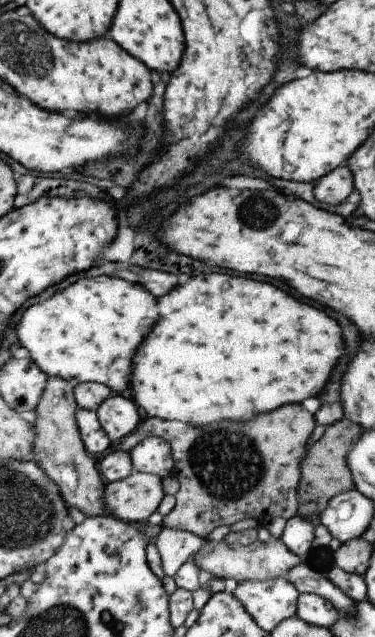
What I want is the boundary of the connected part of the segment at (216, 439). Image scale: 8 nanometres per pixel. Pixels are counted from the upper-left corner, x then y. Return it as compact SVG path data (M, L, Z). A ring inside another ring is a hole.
M285 404L247 422L213 422L199 428L181 421L142 417L135 430L113 448L128 453L144 438L163 438L170 446L173 460L170 476L179 482L179 492L175 508L162 516L161 528L187 531L205 539L213 528L222 524L229 526L245 518L263 521L274 516L288 519L296 515L299 466L315 425L312 414L299 404Z

